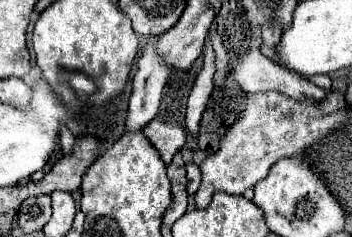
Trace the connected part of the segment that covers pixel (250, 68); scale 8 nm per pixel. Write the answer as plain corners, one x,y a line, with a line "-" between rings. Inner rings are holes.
257,49
241,55
239,61
233,65
231,75
247,93
277,91
303,103
319,103
331,93
331,89
321,89
301,75
285,71
285,67
273,63

